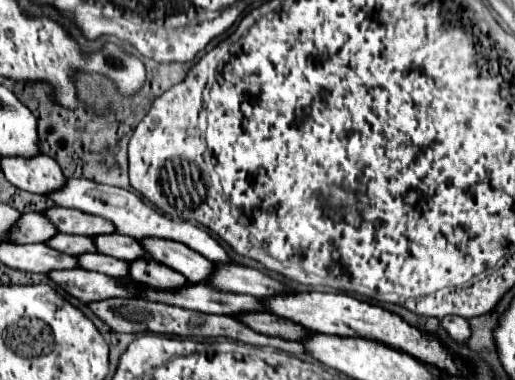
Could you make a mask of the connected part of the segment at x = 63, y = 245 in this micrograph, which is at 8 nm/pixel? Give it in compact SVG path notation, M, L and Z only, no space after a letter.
M57 233L53 239L49 239L49 243L45 243L61 253L67 255L81 255L87 251L97 251L95 243L91 237L81 237L81 235L65 235L65 233Z

